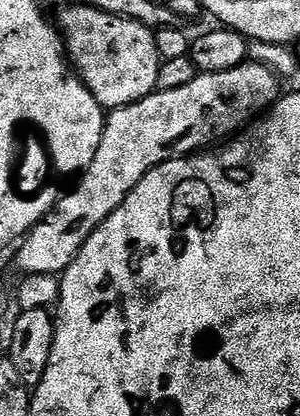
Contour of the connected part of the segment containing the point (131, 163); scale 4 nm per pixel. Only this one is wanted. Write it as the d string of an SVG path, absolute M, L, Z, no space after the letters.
M249 60L238 68L230 68L230 72L197 73L196 78L190 80L190 84L185 84L183 88L156 90L134 104L119 106L117 110L111 111L104 120L104 131L98 144L98 152L94 152L94 160L90 160L88 167L82 171L82 177L79 179L81 182L77 184L76 191L73 194L65 193L59 198L56 207L33 230L29 230L19 243L20 251L16 254L16 266L21 270L21 275L63 275L64 270L70 268L70 264L86 244L88 237L119 208L122 200L130 196L132 189L152 169L172 158L183 158L203 151L221 140L231 139L276 105L282 94L280 86L281 79L277 78L273 70Z

